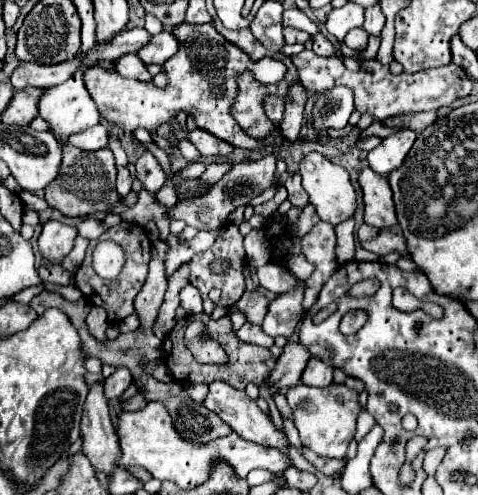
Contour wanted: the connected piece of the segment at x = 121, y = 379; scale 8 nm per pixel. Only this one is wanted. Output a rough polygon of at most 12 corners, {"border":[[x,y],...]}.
{"border":[[125,367],[105,379],[105,399],[119,399],[131,383]]}

